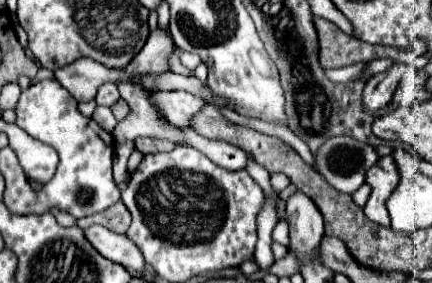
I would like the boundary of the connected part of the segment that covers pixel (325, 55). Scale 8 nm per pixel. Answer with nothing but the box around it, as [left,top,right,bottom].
[314,17,416,69]

